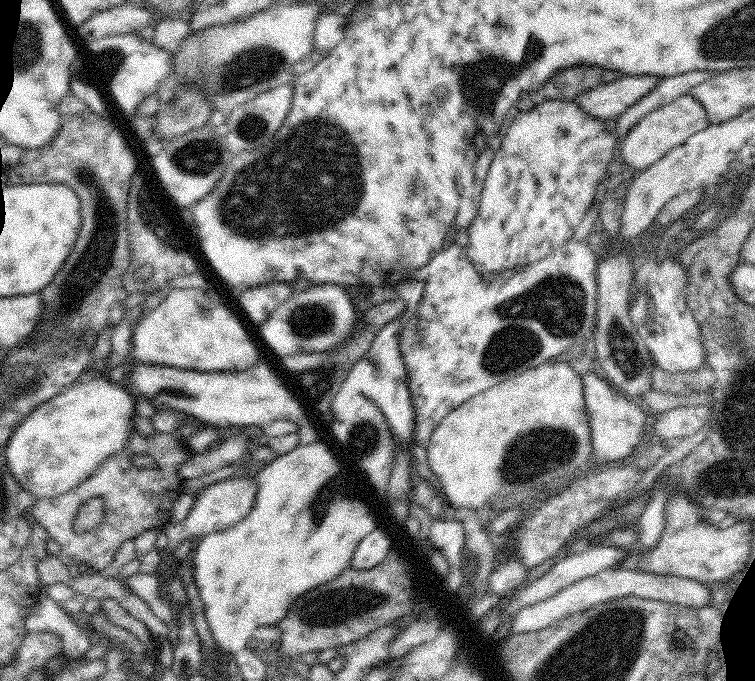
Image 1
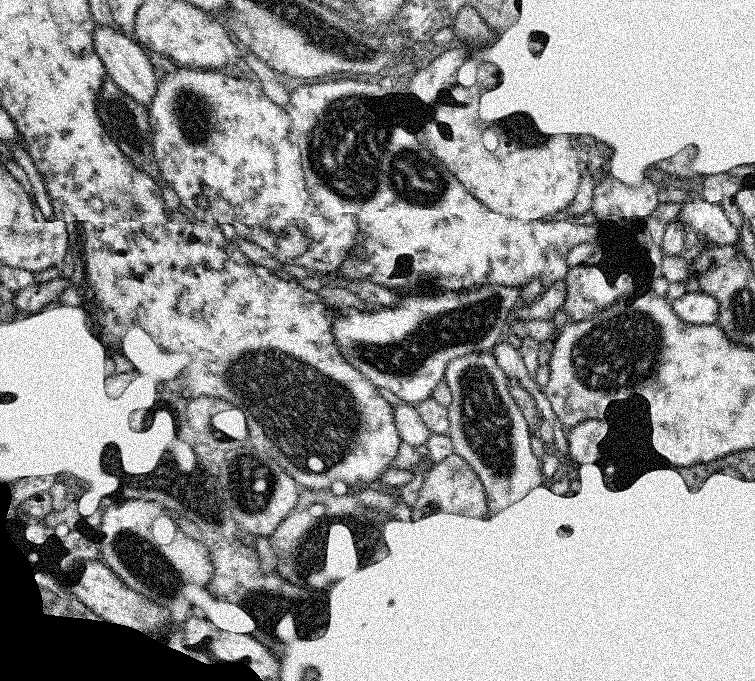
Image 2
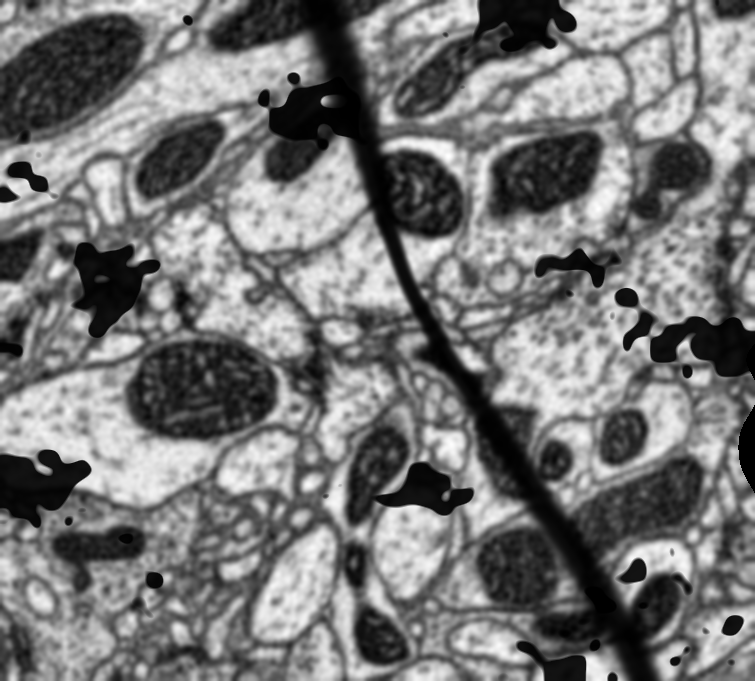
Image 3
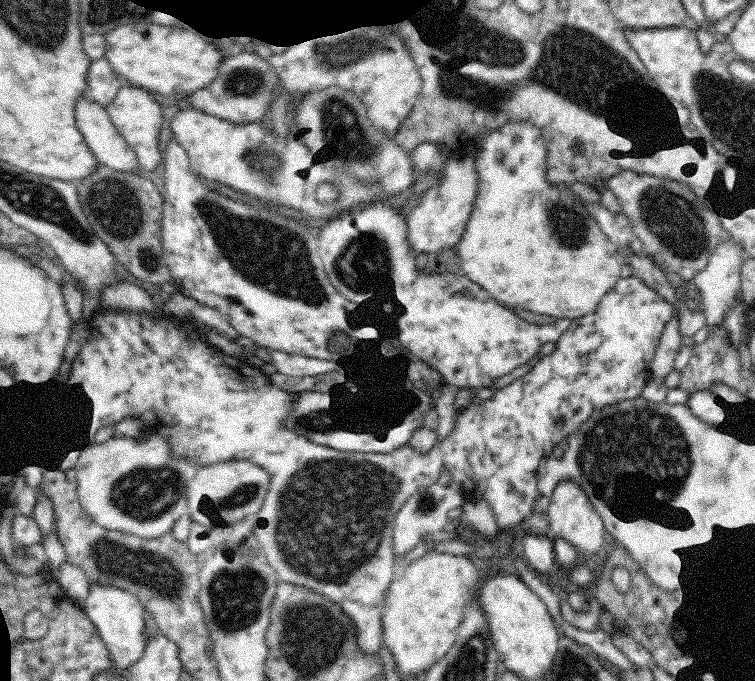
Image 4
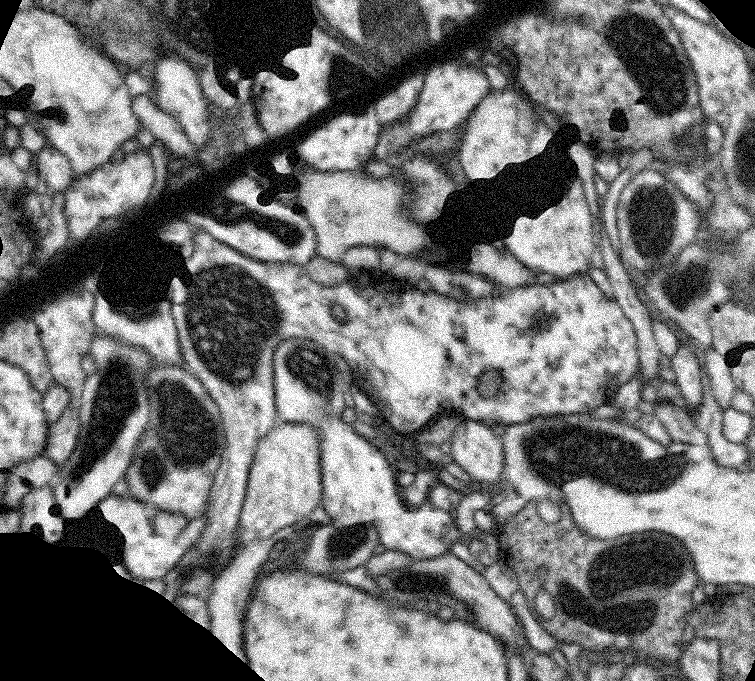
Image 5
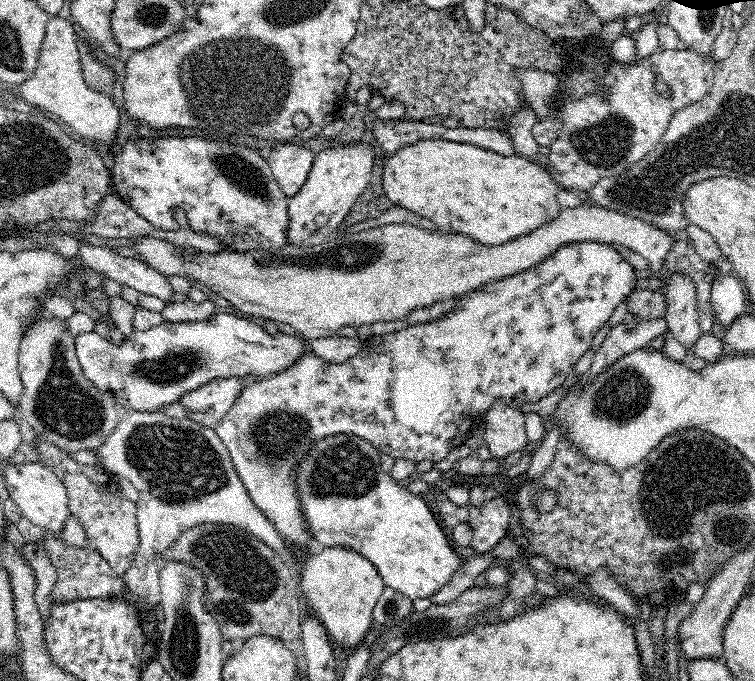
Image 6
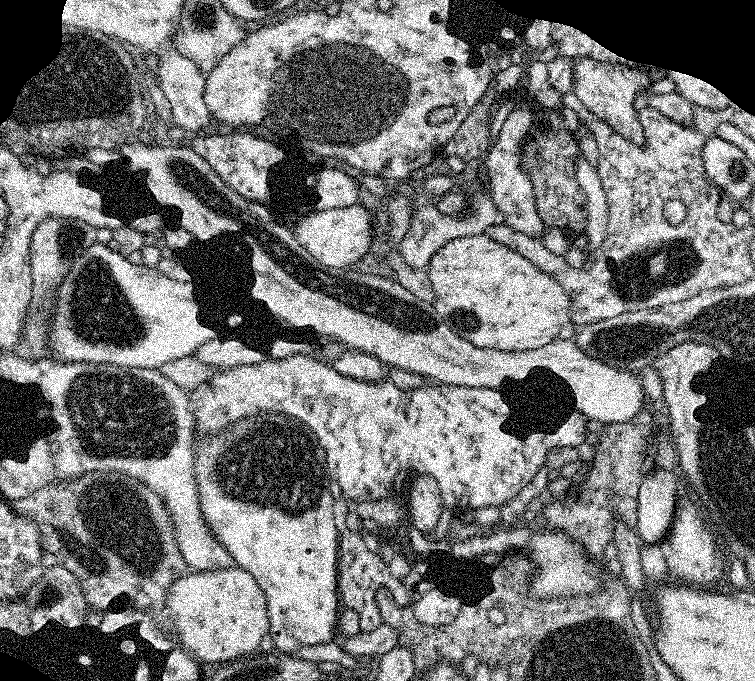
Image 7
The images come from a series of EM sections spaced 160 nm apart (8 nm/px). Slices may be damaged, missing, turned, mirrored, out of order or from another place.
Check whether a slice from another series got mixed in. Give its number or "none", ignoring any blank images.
none

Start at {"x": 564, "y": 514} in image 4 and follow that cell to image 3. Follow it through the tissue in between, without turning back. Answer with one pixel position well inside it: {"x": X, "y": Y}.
{"x": 263, "y": 462}

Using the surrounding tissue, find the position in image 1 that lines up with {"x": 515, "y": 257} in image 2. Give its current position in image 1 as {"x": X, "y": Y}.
{"x": 420, "y": 402}

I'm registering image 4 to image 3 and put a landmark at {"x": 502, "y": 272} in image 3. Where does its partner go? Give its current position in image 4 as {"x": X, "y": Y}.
{"x": 307, "y": 337}

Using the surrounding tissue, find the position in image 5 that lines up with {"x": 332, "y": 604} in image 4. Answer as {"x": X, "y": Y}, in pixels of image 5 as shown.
{"x": 222, "y": 412}

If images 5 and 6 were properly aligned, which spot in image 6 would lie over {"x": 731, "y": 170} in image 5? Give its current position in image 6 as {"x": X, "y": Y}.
{"x": 650, "y": 85}

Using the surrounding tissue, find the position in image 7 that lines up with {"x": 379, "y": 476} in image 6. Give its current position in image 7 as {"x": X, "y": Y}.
{"x": 316, "y": 498}

